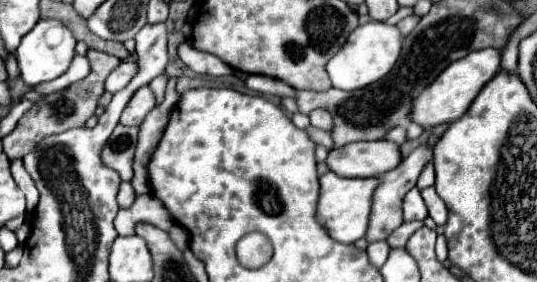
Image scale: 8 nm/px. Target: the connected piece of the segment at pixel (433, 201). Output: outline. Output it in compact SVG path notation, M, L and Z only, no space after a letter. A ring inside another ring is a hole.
M427 187L421 191L425 203L427 203L427 209L429 209L429 217L437 223L437 225L445 225L447 221L447 205L445 201L437 195L435 187Z

